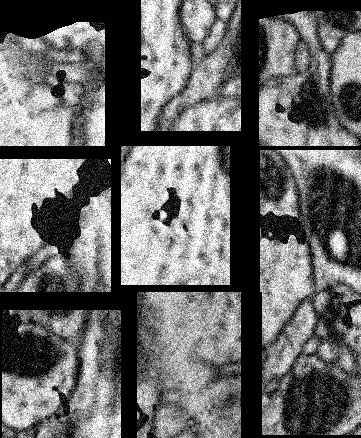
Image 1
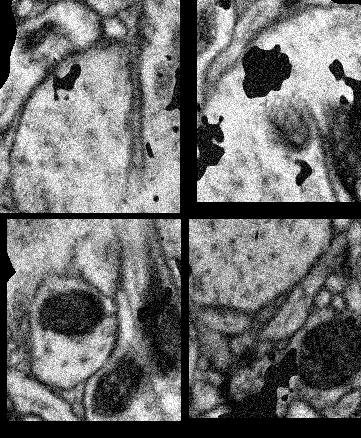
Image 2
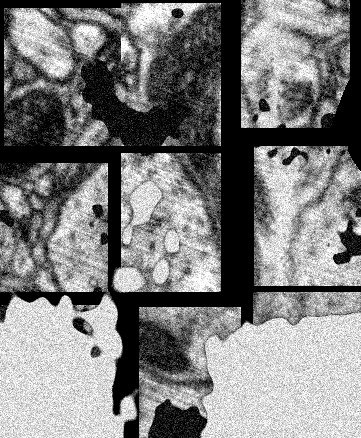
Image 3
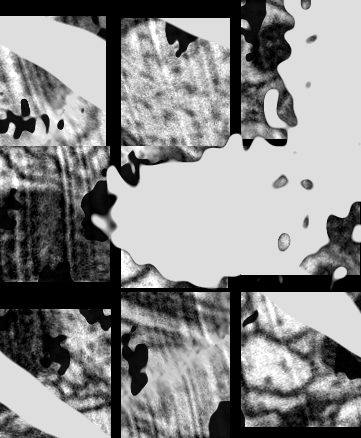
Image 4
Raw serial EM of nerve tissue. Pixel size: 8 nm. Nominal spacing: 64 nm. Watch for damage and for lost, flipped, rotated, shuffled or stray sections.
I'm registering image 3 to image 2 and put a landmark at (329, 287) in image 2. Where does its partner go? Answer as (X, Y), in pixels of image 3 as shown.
(35, 198)

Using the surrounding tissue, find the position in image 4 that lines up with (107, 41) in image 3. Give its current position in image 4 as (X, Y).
(256, 420)

